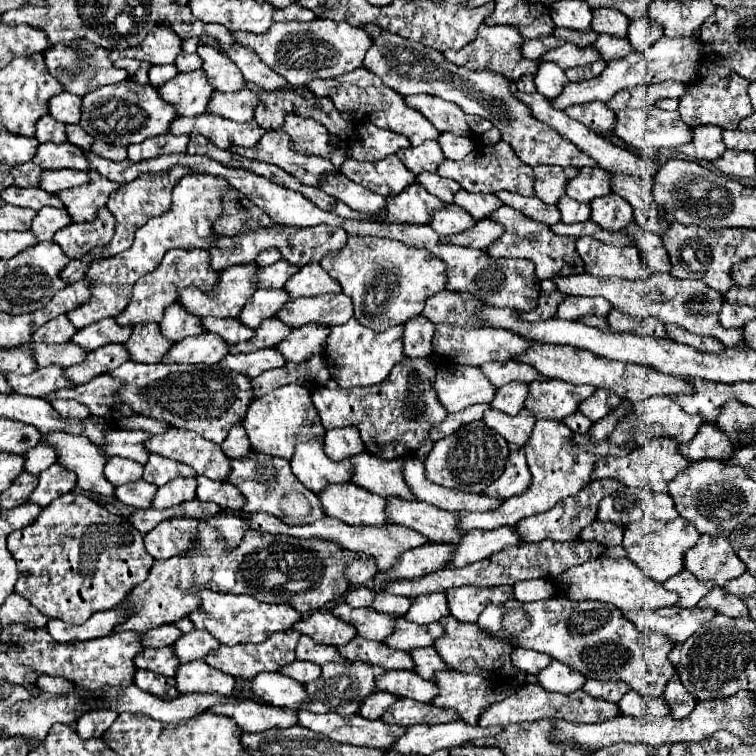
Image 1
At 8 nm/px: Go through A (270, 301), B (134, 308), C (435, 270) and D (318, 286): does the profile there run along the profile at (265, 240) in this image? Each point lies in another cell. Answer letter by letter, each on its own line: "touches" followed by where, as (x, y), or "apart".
A: apart
B: touches (209, 263)
C: touches (336, 252)
D: touches (309, 264)

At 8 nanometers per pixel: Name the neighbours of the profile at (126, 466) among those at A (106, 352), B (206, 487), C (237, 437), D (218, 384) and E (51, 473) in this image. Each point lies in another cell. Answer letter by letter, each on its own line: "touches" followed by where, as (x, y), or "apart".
A: apart
B: apart
C: apart
D: apart
E: apart

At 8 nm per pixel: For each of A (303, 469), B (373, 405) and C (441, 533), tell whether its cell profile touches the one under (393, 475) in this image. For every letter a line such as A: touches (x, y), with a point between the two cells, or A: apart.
A: touches (351, 469)
B: touches (381, 457)
C: touches (400, 496)

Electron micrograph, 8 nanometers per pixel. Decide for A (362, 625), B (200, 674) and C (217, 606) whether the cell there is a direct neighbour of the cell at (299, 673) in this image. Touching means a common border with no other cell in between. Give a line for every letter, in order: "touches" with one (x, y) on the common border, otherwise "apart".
A: apart
B: apart
C: apart

